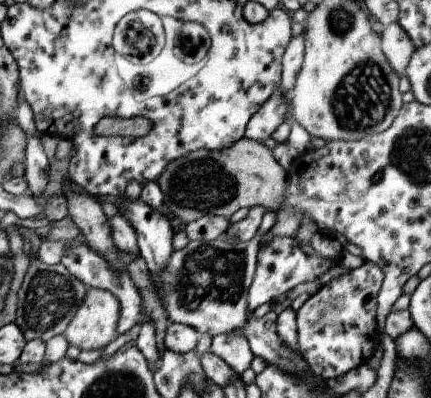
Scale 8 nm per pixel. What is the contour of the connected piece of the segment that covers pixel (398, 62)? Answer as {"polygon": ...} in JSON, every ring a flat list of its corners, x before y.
{"polygon":[[393,22,384,28,380,47,389,66,401,78,415,48,399,24]]}

